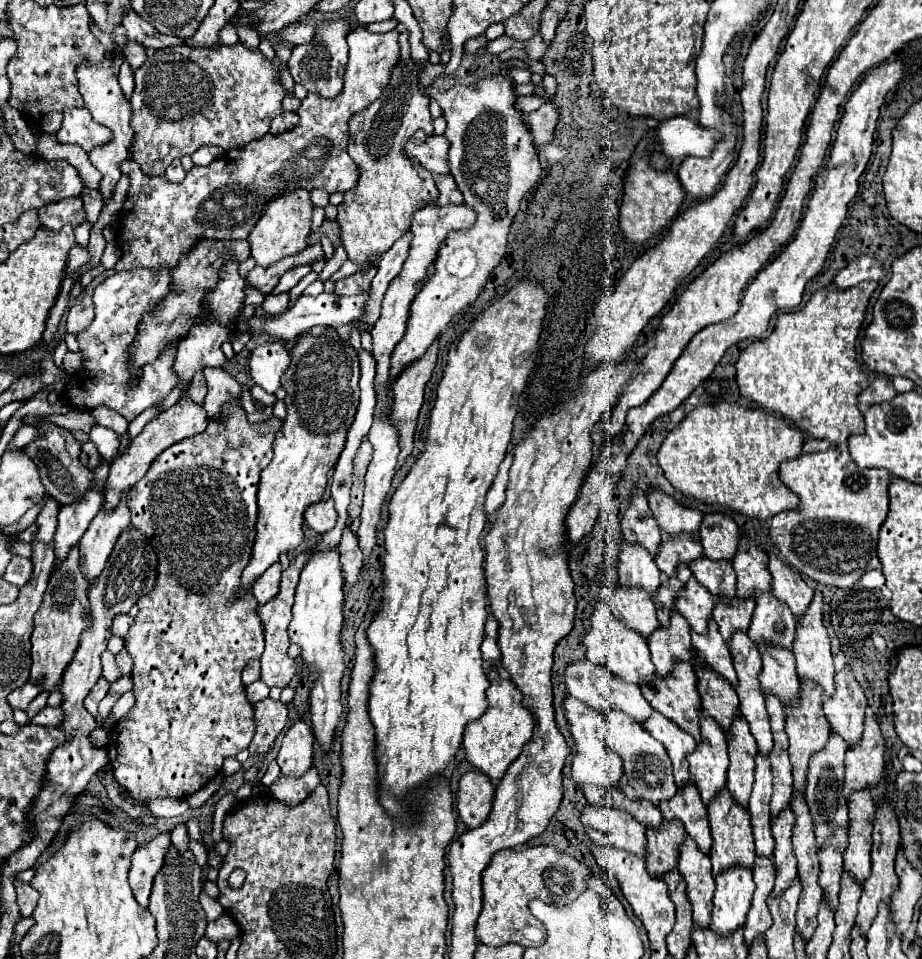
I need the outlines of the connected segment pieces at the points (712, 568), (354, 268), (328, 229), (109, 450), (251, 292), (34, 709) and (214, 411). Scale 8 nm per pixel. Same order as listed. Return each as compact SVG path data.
M701 558L701 562L693 562L689 568L697 582L701 582L715 600L729 602L729 598L735 598L737 586L729 562L709 562L709 558Z
M347 260L341 266L341 268L330 277L330 280L333 282L336 282L341 278L353 275L360 270L367 269L368 267L369 267L368 265L358 265L358 264L352 263L350 260Z
M323 220L323 224L321 224L321 228L317 230L317 232L313 232L313 234L309 234L309 238L307 238L307 244L311 246L311 244L315 244L315 242L321 242L321 238L323 236L327 236L331 242L333 242L333 246L339 246L339 234L341 234L341 226L337 224L337 220Z
M93 426L89 430L89 438L99 448L101 458L109 458L109 456L113 456L117 452L117 438L119 438L119 434L115 434L113 430L103 428L103 426Z
M245 286L245 300L243 300L243 304L245 306L261 306L261 302L265 300L265 294L263 292L259 292L257 288L253 288L253 286Z
M43 690L43 692L41 692L37 698L33 698L33 700L31 700L31 704L27 706L29 720L31 720L31 718L33 718L33 716L35 716L39 710L43 710L43 708L47 706L47 698L49 698L49 692L45 692L45 690Z
M205 368L203 374L207 380L207 396L203 408L207 410L209 420L217 420L221 416L221 406L225 402L241 398L241 386L223 368Z

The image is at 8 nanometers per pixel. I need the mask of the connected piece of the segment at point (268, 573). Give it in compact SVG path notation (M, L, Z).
M273 564L265 570L265 574L261 578L257 578L257 584L253 584L253 596L259 604L269 602L271 598L277 596L279 592L279 582L281 582L281 566Z

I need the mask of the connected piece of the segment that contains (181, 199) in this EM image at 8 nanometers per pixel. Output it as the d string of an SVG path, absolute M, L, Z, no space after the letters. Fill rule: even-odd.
M355 28L349 36L349 64L345 72L345 88L333 98L325 100L319 94L309 92L297 110L299 122L295 128L283 134L265 134L259 140L249 142L245 148L225 152L221 158L207 166L193 166L185 180L179 184L169 184L165 178L149 178L141 174L141 168L129 166L123 170L131 176L131 188L127 192L121 218L121 234L117 238L121 246L121 258L115 264L115 272L131 268L169 268L179 264L179 258L189 254L191 248L201 240L239 240L247 238L251 228L261 216L263 204L269 202L279 192L293 188L323 188L329 194L345 192L353 188L357 180L357 166L353 172L353 160L347 154L349 140L349 118L369 106L385 82L399 58L397 32L371 34L367 30ZM231 196L235 196L235 206L231 206ZM243 198L243 220L231 220L231 210L239 206ZM227 200L227 208L223 202Z

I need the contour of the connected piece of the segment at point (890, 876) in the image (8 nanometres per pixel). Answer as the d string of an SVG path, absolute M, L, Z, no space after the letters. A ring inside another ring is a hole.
M883 802L881 808L877 810L875 816L875 826L873 826L873 852L871 852L871 876L869 880L865 880L863 884L863 892L861 892L861 900L859 900L859 916L857 916L857 928L861 932L861 936L867 934L867 930L871 928L875 916L877 916L877 908L881 902L889 902L893 892L897 890L899 882L897 882L897 874L895 874L895 856L897 856L897 848L899 848L899 824L897 818L893 814L893 810Z

